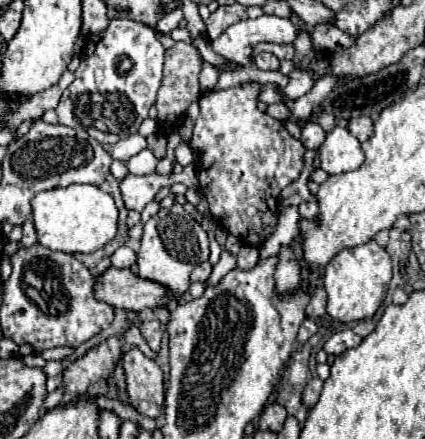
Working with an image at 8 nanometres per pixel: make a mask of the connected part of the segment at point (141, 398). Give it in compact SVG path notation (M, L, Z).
M132 349L122 357L130 405L146 417L158 419L164 407L164 373L156 361L142 355L140 349Z

